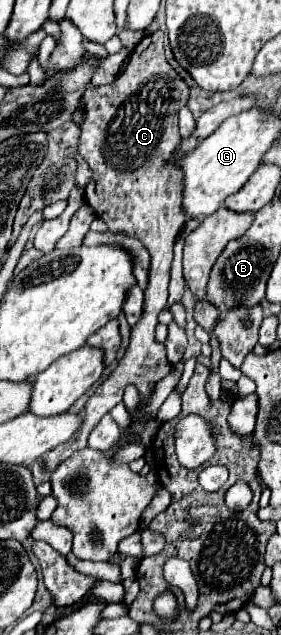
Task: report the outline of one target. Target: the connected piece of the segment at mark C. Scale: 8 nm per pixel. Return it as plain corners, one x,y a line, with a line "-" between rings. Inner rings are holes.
162,31
146,35
136,49
130,55
128,67
116,77
114,83
102,85
102,87
88,87
86,93
82,95
82,111
84,119
80,123
82,135
80,135
80,145
78,151
86,159
92,179
86,185
86,201
88,205
96,211
98,217
104,219
110,231
126,231
130,237
136,237
142,241
142,245
150,253
150,271
148,271
148,287
144,291
144,309
142,317
130,331
130,345
124,353
124,357
118,361
116,369
96,387
96,391
90,395
82,409
82,425
78,431
62,445
52,449
50,453
44,455
44,469
54,471
64,459
68,459
74,451
84,449
88,435
92,427
114,407
122,401
124,387
134,383
140,391
140,397
148,395
152,385
158,383
164,375
170,371
170,363
166,361
164,355
164,345
154,341
154,327
158,323
158,313
166,307
168,299
168,281
170,281
170,263
172,263
172,249
176,243
176,237
180,235
186,219
180,215
180,175
176,175
176,163
166,163
174,157
176,147
180,145
182,137
178,133
178,111
188,103
188,85
182,81
182,77
168,65
164,57
164,47
162,47

